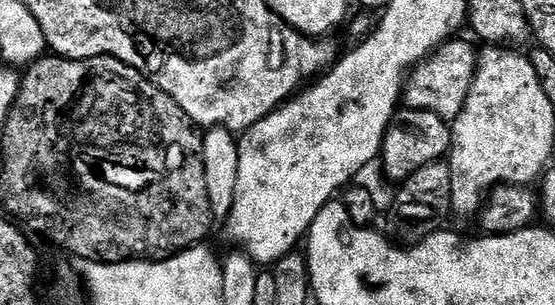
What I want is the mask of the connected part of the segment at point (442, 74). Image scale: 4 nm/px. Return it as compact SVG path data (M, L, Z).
M459 40L446 41L430 57L419 62L414 69L406 74L401 98L402 104L406 108L433 111L448 123L455 121L457 115L461 115L469 87L475 78L477 49L469 42Z

